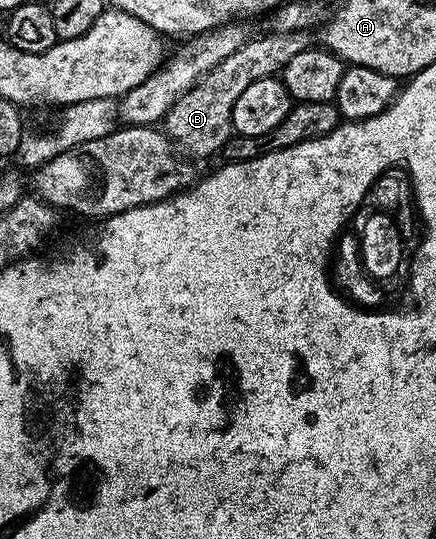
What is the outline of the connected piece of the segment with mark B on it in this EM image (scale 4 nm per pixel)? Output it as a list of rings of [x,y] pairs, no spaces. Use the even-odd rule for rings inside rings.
[[[274,30],[269,34],[259,36],[256,40],[244,40],[240,48],[225,58],[225,62],[213,66],[213,70],[206,72],[190,90],[177,98],[177,102],[173,102],[161,121],[161,128],[184,157],[199,161],[214,152],[215,155],[222,153],[233,135],[233,105],[237,98],[241,98],[241,93],[248,86],[253,86],[253,82],[261,82],[261,78],[278,77],[289,58],[294,58],[296,54],[301,54],[301,50],[309,47],[309,40],[303,34]]]

